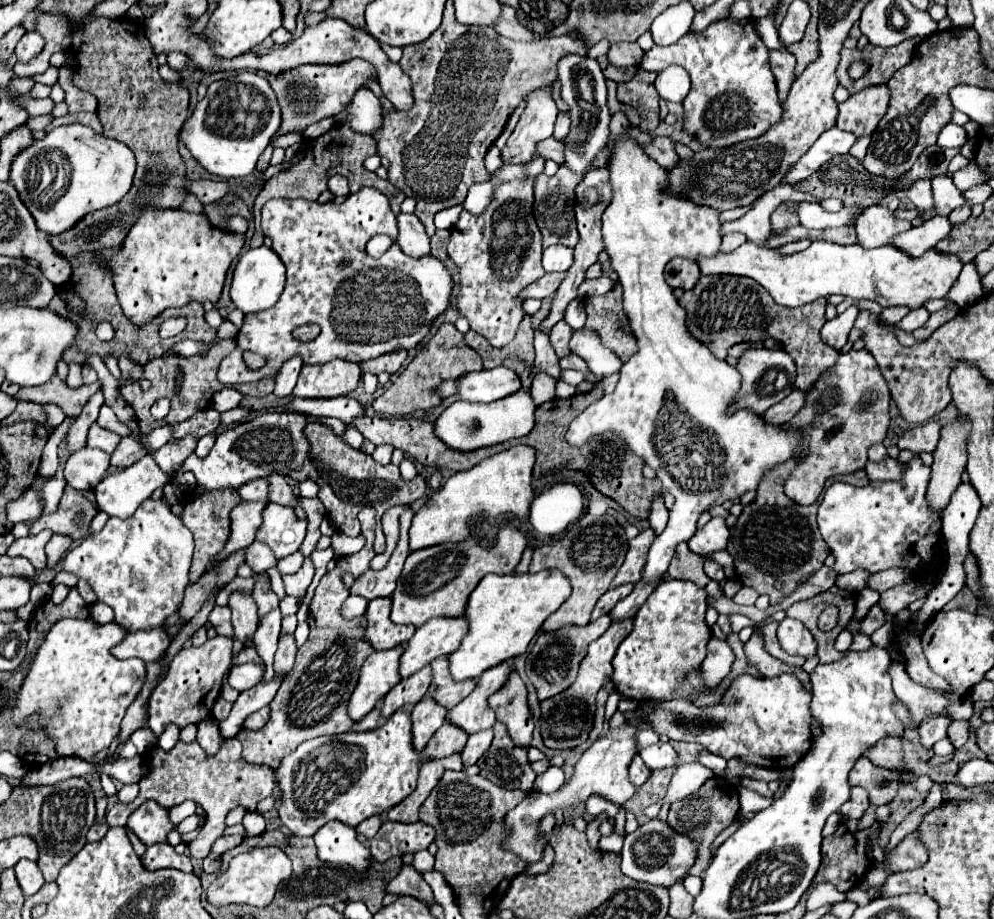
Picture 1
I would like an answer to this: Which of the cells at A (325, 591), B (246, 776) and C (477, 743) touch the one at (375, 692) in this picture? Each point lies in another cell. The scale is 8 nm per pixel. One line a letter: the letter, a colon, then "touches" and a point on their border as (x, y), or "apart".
A: touches (355, 688)
B: apart
C: apart

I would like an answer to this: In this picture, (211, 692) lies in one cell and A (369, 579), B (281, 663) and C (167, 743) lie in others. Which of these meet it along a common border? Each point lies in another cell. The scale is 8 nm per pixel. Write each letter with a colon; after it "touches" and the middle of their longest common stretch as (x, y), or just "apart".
A: apart
B: apart
C: touches (167, 725)

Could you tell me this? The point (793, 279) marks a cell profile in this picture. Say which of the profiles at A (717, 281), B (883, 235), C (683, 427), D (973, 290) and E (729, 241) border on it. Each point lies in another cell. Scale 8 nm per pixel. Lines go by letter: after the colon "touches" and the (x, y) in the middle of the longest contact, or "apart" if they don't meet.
A: touches (764, 289)
B: touches (873, 247)
C: touches (707, 256)
D: touches (954, 282)
E: touches (733, 249)

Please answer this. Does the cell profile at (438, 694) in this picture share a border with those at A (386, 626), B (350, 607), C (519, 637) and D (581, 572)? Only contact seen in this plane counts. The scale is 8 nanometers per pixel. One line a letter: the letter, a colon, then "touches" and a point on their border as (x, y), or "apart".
A: apart
B: apart
C: touches (451, 675)
D: apart

